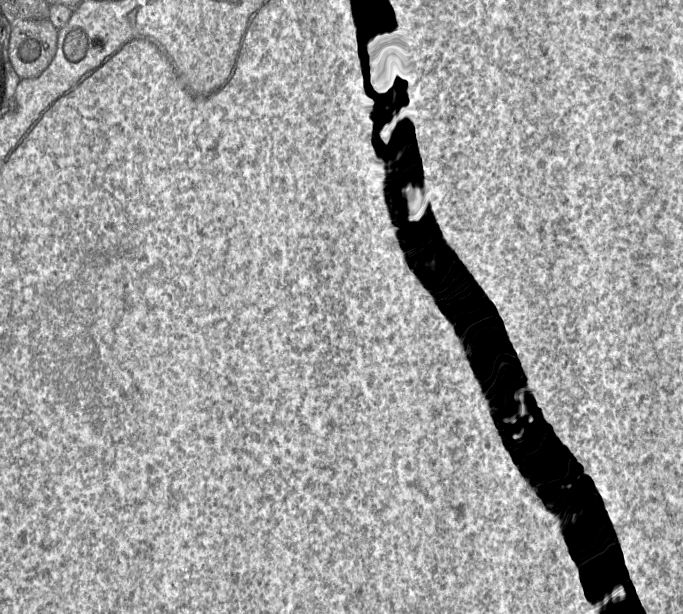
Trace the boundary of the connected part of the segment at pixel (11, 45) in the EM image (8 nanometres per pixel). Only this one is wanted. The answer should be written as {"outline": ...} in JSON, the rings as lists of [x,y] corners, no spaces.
{"outline":[[[49,19],[21,20],[13,23],[5,21],[8,33],[8,61],[20,79],[40,76],[50,65],[57,51],[58,29]]]}

